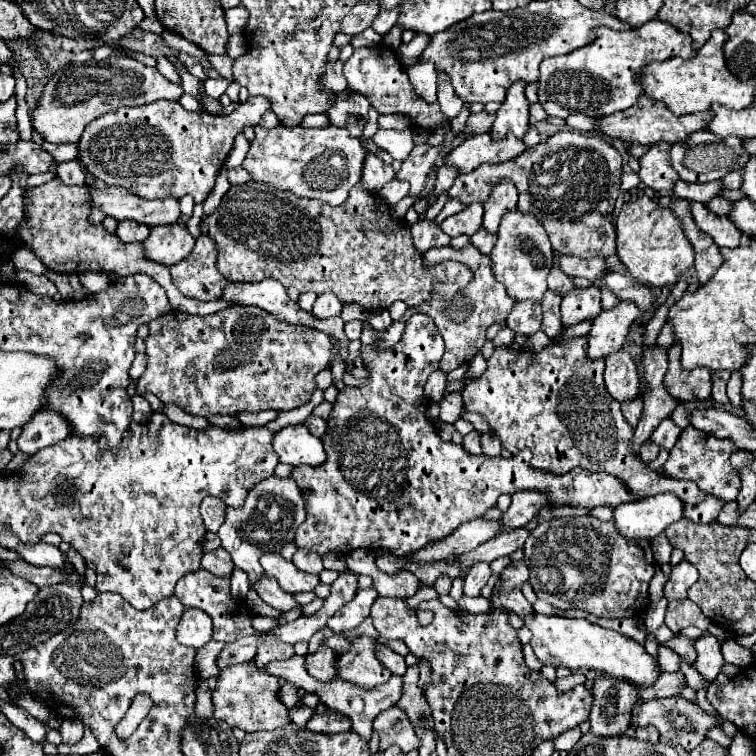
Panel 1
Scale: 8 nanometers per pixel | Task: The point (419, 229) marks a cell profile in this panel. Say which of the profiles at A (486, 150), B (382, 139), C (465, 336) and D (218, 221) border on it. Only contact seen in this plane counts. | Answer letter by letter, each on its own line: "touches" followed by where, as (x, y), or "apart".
A: apart
B: apart
C: touches (435, 247)
D: touches (413, 243)

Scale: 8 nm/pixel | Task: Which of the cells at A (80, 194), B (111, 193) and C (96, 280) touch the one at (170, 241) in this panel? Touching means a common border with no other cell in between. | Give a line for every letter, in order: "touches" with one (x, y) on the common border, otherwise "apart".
A: touches (152, 260)
B: touches (166, 223)
C: apart

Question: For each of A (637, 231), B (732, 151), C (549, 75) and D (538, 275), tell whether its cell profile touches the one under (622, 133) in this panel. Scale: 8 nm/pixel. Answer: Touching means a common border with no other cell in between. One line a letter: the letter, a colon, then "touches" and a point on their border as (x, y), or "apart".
A: apart
B: touches (688, 136)
C: touches (621, 110)
D: apart

